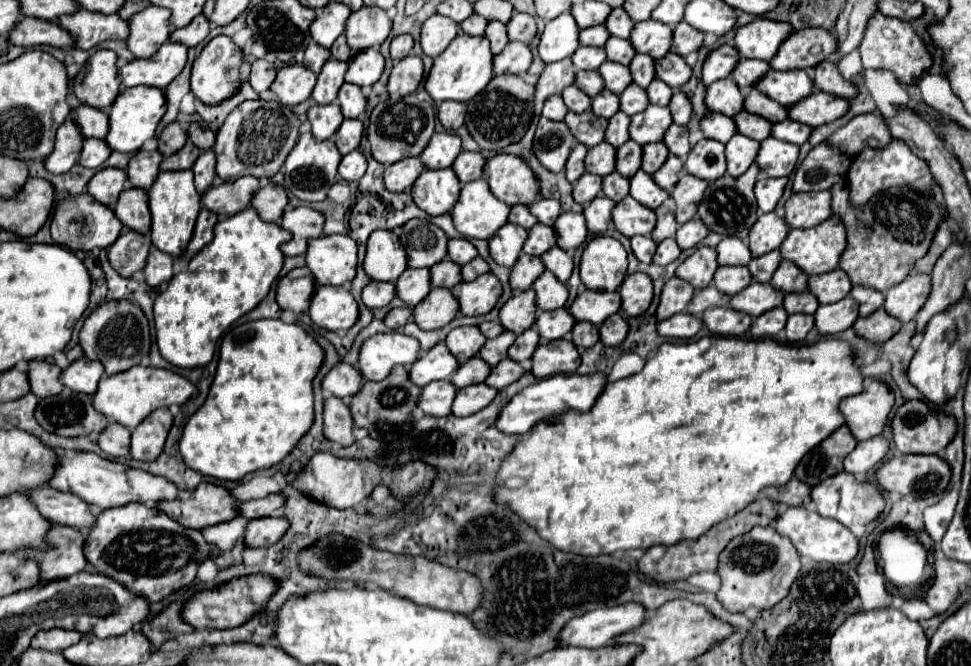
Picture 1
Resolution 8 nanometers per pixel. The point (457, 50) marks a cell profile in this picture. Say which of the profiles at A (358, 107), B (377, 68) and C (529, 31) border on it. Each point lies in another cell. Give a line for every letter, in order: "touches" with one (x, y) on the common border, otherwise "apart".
A: apart
B: apart
C: apart

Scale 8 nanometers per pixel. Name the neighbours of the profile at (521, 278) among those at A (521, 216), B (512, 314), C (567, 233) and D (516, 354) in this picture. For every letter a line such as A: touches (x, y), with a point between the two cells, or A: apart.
A: apart
B: touches (523, 290)
C: apart
D: apart

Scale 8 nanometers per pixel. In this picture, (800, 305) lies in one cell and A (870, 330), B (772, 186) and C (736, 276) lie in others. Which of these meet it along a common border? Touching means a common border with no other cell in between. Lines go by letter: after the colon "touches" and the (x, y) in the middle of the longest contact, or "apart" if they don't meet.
A: apart
B: apart
C: apart

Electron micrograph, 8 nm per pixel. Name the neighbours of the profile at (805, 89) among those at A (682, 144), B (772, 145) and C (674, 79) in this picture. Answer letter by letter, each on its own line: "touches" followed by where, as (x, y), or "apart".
A: apart
B: apart
C: apart

